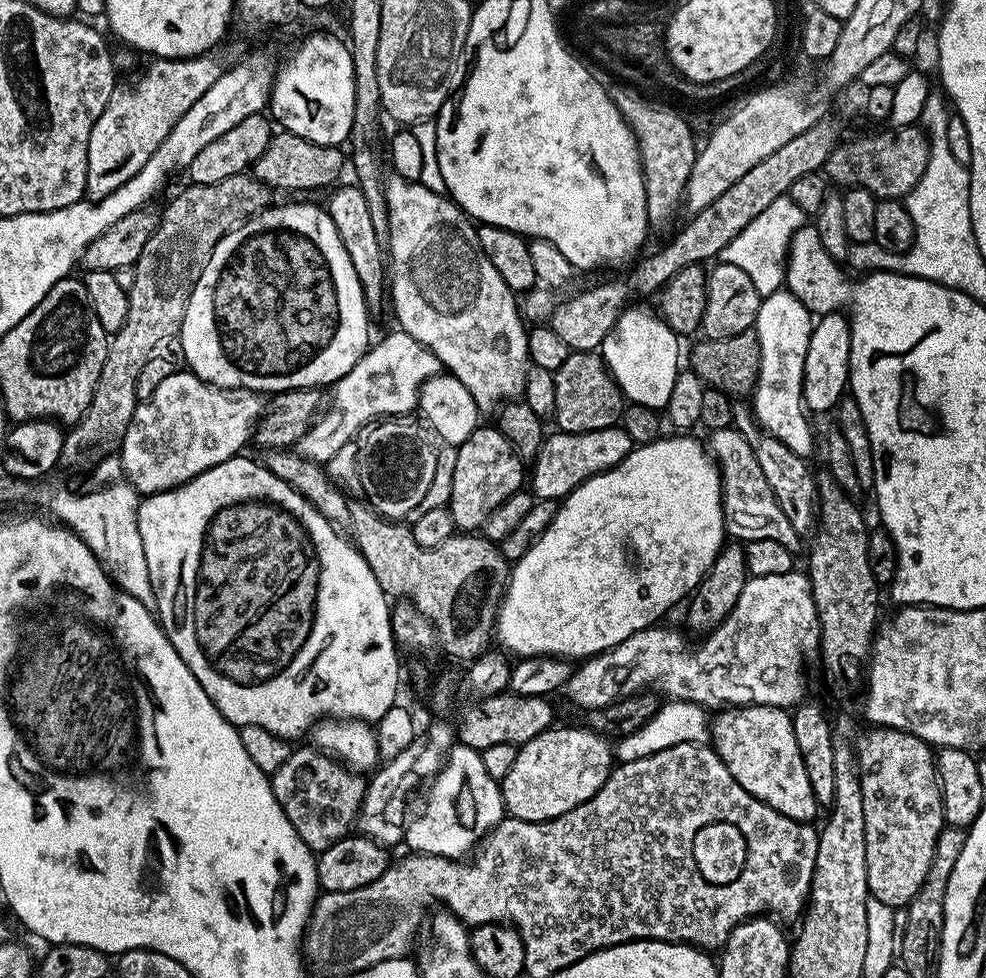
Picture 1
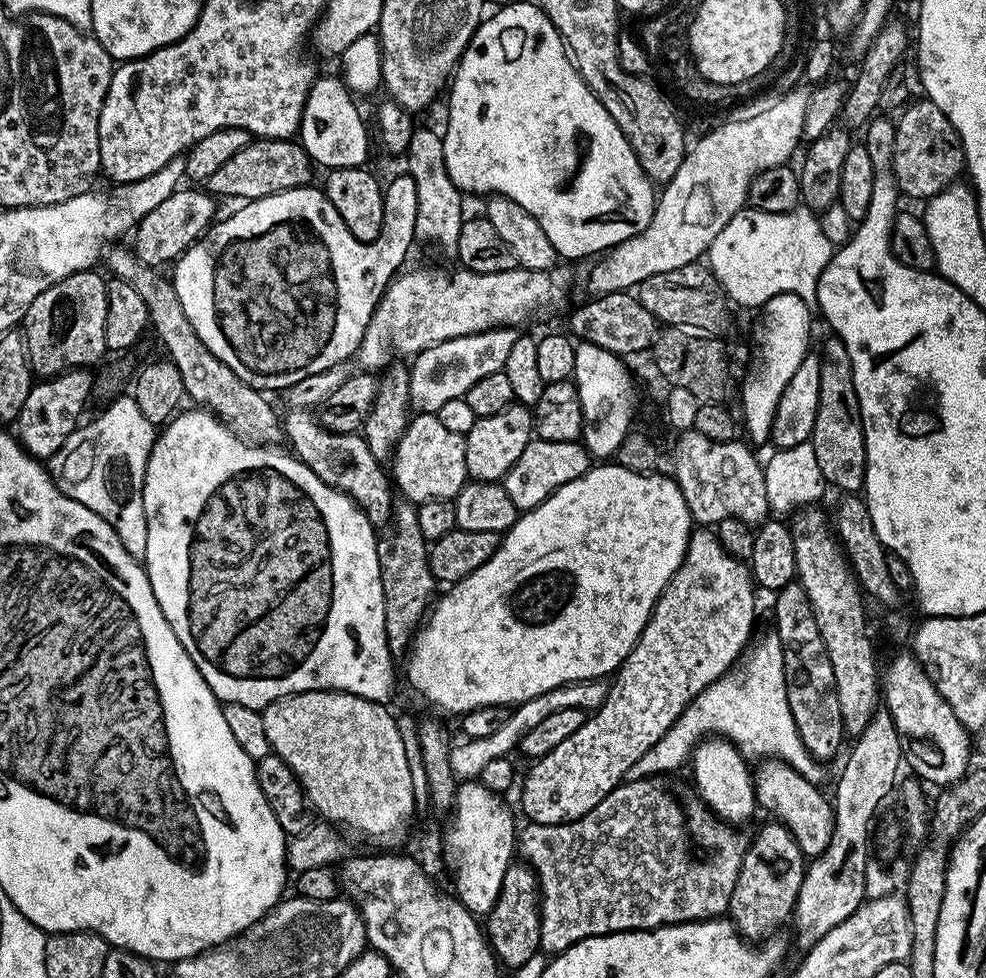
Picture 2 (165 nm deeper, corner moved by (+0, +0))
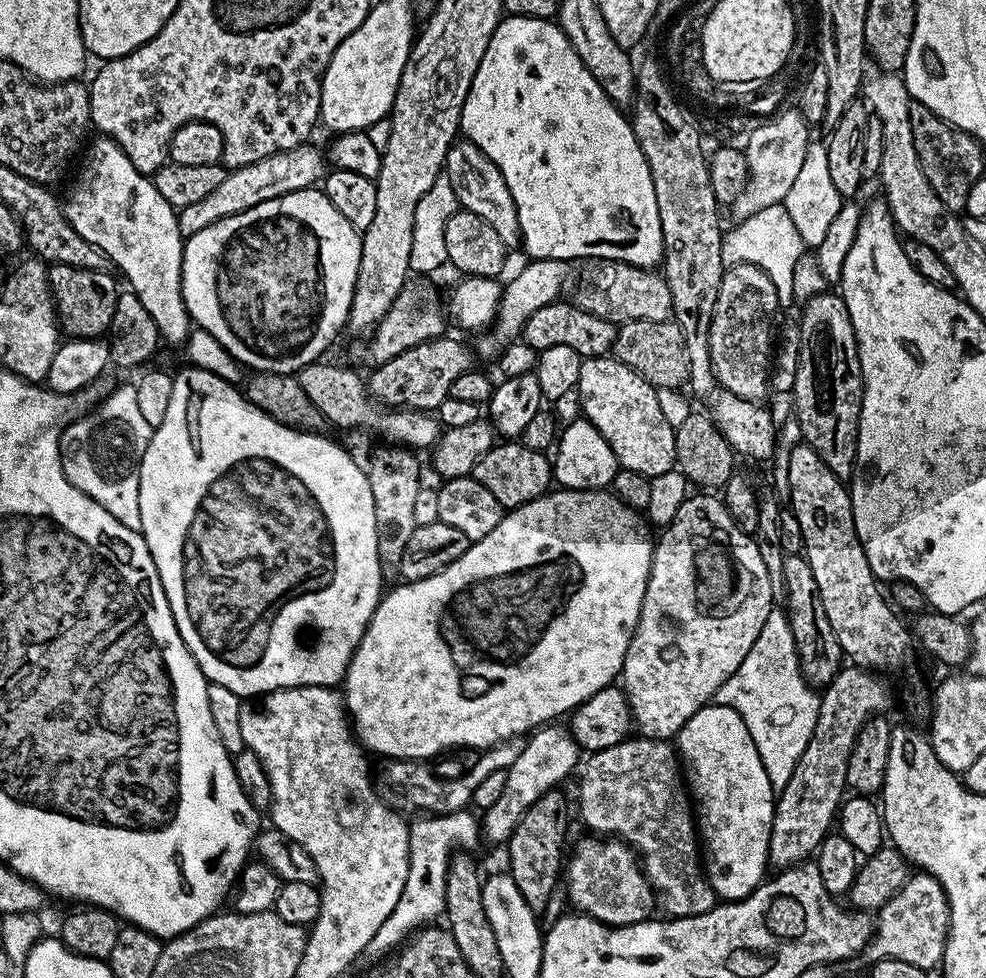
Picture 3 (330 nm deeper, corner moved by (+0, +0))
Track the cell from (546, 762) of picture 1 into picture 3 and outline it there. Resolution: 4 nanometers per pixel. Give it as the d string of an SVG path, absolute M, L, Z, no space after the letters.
M689 495L682 506L678 506L674 522L659 535L660 540L658 536L652 549L650 578L642 598L640 621L626 650L622 687L632 707L635 731L646 740L671 741L682 726L715 697L726 678L742 666L746 654L750 654L750 646L758 642L762 625L774 610L774 597L770 574L766 574L755 539L730 518L719 495Z

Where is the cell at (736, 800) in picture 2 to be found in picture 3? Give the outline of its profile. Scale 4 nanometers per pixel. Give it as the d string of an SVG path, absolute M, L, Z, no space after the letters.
M709 702L674 737L686 787L698 821L704 871L721 901L744 900L759 888L769 869L768 843L777 793L758 758L746 722L733 708Z

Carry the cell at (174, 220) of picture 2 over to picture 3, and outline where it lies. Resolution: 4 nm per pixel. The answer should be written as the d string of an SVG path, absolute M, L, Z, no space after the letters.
M305 142L297 148L291 148L278 154L270 154L266 158L258 158L258 162L250 162L241 168L233 168L218 190L206 194L199 202L179 209L180 235L187 238L198 234L198 230L206 230L206 226L214 226L222 218L230 218L234 214L242 214L262 202L270 202L274 198L282 198L286 194L294 194L298 190L306 190L319 185L326 175L326 156L323 151L311 148Z

